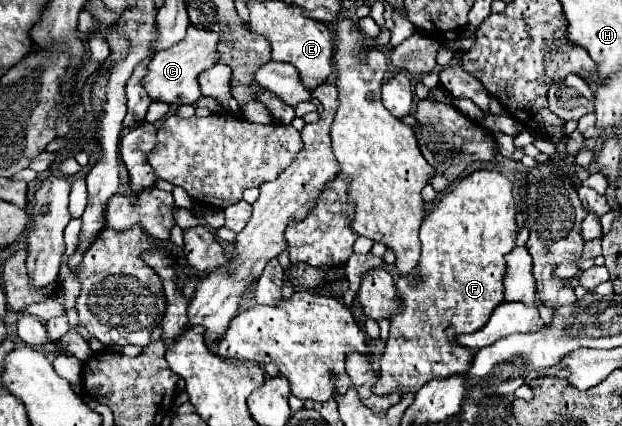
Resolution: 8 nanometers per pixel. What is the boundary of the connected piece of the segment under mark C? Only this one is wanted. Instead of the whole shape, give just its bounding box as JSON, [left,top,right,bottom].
[143,27,219,105]

